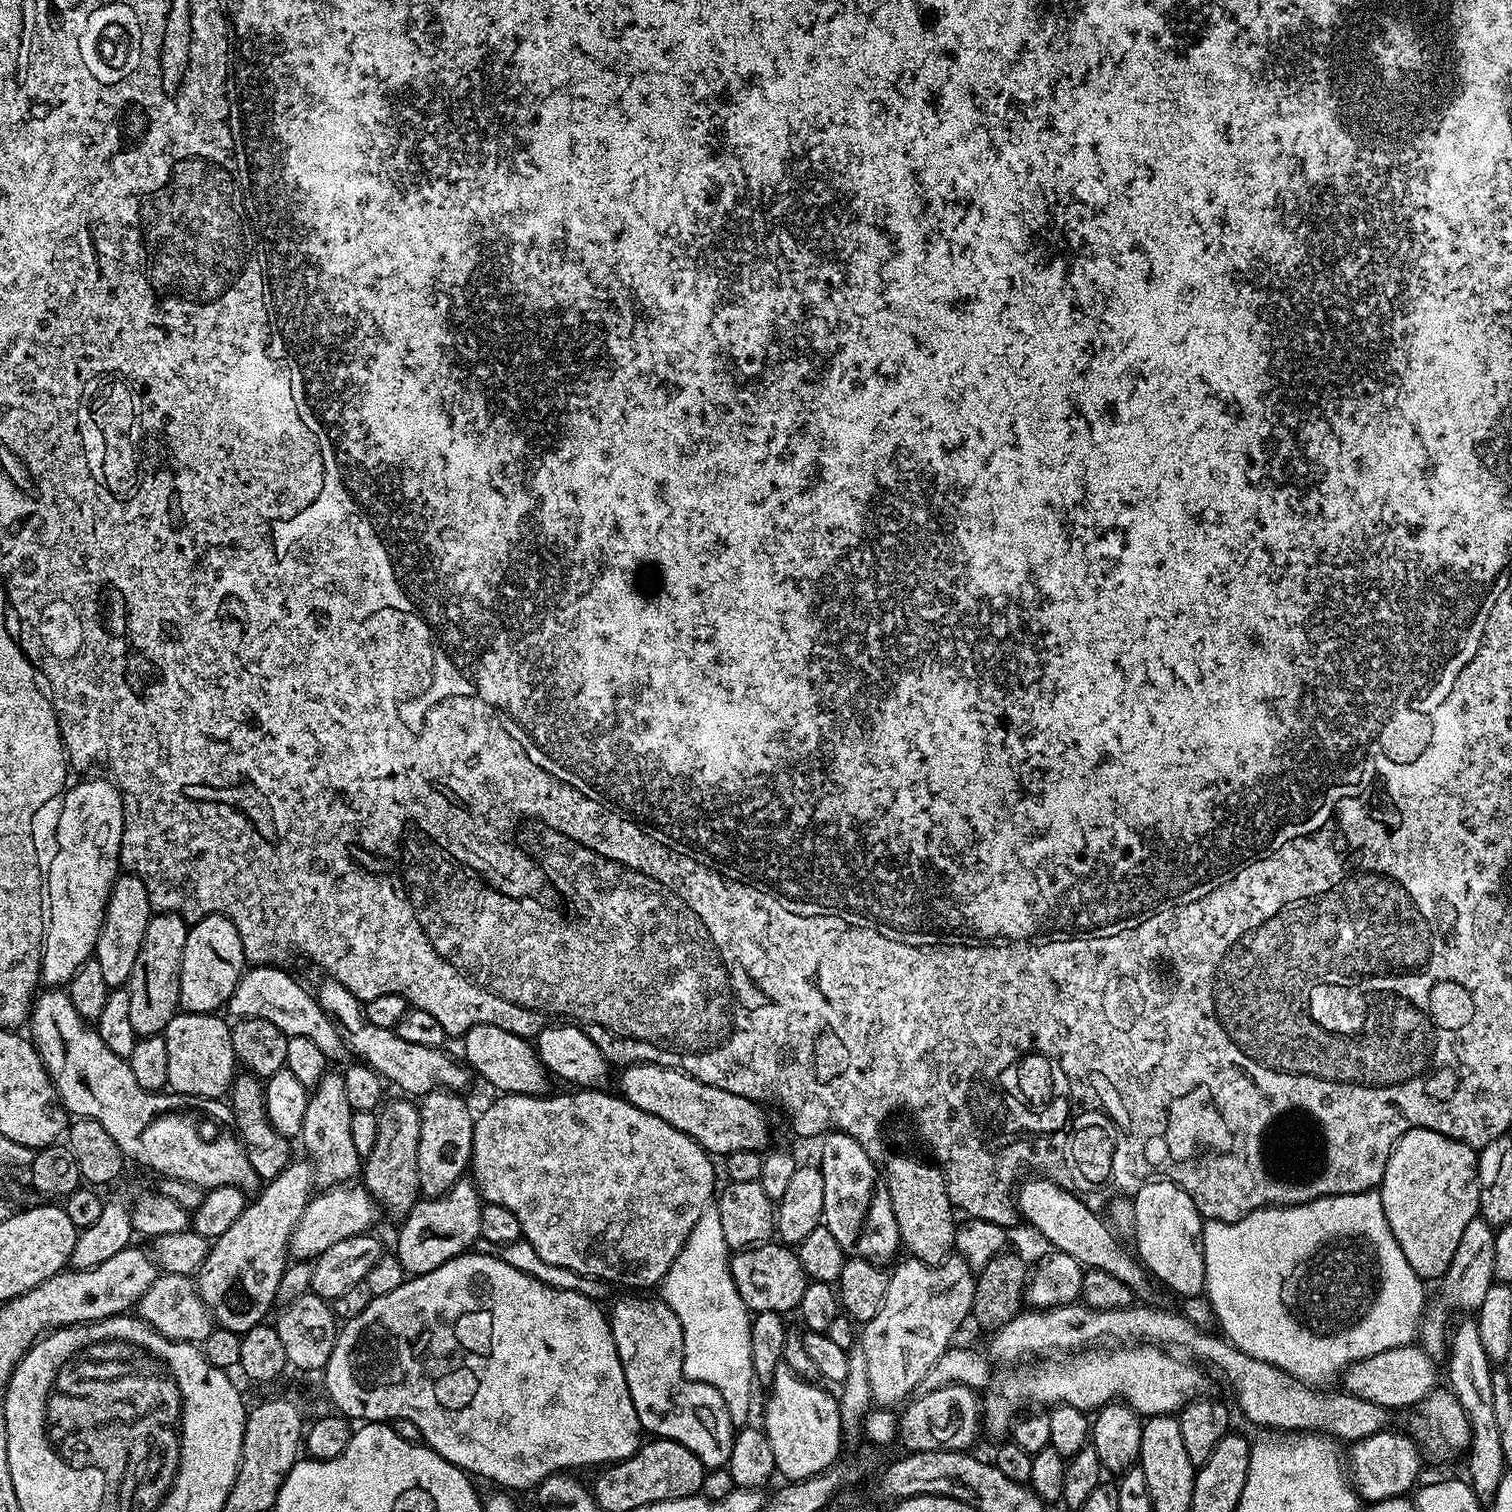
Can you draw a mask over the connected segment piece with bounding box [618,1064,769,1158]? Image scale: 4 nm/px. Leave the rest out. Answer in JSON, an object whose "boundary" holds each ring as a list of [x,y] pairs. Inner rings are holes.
{"boundary":[[[630,1064],[623,1071],[618,1089],[623,1099],[638,1106],[638,1110],[646,1110],[646,1114],[662,1118],[662,1122],[698,1142],[713,1157],[723,1158],[738,1150],[760,1152],[769,1147],[768,1120],[757,1101],[718,1090],[718,1086],[710,1086],[678,1068]]]}

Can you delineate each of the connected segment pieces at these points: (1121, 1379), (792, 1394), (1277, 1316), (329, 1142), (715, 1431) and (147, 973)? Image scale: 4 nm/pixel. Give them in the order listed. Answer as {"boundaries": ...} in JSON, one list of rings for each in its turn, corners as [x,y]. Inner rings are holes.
{"boundaries":[[[[1141,1343],[1140,1348],[1132,1347],[1136,1346],[1100,1346],[1073,1355],[1069,1364],[1059,1364],[1059,1359],[1052,1358],[1045,1363],[1048,1364],[1045,1368],[1016,1366],[1005,1371],[1008,1373],[1000,1381],[995,1381],[996,1392],[983,1397],[983,1427],[992,1436],[1000,1436],[1003,1432],[1005,1435],[1011,1429],[1014,1417],[1021,1411],[1019,1408],[1027,1400],[1036,1404],[1032,1406],[1069,1404],[1096,1410],[1122,1398],[1129,1408],[1147,1418],[1179,1413],[1184,1405],[1191,1404],[1203,1393],[1200,1391],[1207,1386],[1208,1380],[1195,1363],[1154,1344]]],[[[778,1370],[776,1373],[772,1375],[772,1379],[770,1381],[770,1387],[772,1389],[768,1392],[768,1401],[764,1404],[764,1421],[762,1421],[762,1427],[764,1432],[770,1438],[770,1446],[774,1449],[774,1462],[776,1463],[776,1471],[785,1481],[798,1481],[798,1480],[806,1480],[814,1475],[821,1475],[825,1472],[825,1470],[834,1464],[838,1460],[841,1459],[842,1453],[840,1453],[840,1431],[842,1431],[842,1425],[840,1422],[840,1402],[839,1399],[835,1395],[832,1396],[827,1392],[824,1388],[819,1388],[819,1383],[803,1380],[800,1375],[796,1372],[790,1372],[787,1370]]],[[[1379,1191],[1323,1196],[1305,1204],[1291,1204],[1285,1208],[1259,1208],[1233,1224],[1217,1220],[1204,1220],[1200,1229],[1200,1241],[1204,1251],[1203,1295],[1207,1297],[1213,1308],[1215,1323],[1224,1339],[1230,1341],[1239,1352],[1250,1354],[1250,1358],[1265,1360],[1267,1364],[1281,1368],[1286,1374],[1302,1381],[1303,1384],[1328,1386],[1330,1385],[1328,1383],[1336,1375],[1337,1379],[1353,1360],[1364,1360],[1382,1350],[1402,1348],[1417,1339],[1420,1322],[1426,1312],[1426,1307],[1424,1308],[1426,1284],[1418,1274],[1414,1274],[1414,1270],[1410,1270],[1410,1262],[1406,1262],[1406,1254],[1402,1254],[1402,1246],[1398,1246],[1398,1242],[1386,1222]]],[[[329,1070],[311,1089],[306,1102],[306,1114],[302,1114],[299,1139],[304,1140],[307,1159],[311,1161],[312,1179],[320,1190],[337,1188],[340,1184],[355,1181],[362,1172],[362,1158],[350,1135],[352,1107],[346,1099],[344,1077],[339,1071]]],[[[626,1298],[618,1301],[608,1312],[611,1333],[618,1346],[619,1361],[622,1362],[626,1384],[630,1389],[630,1398],[634,1402],[641,1429],[649,1435],[663,1440],[674,1440],[695,1454],[703,1462],[705,1469],[720,1469],[727,1465],[730,1450],[733,1449],[733,1438],[736,1430],[729,1416],[728,1404],[722,1394],[708,1383],[690,1380],[684,1376],[683,1352],[685,1338],[681,1322],[671,1306],[662,1298]]],[[[156,912],[146,926],[146,934],[142,934],[142,946],[126,985],[130,994],[130,1023],[138,1038],[161,1035],[170,1018],[181,1011],[180,971],[189,927],[189,921],[176,912]]]]}

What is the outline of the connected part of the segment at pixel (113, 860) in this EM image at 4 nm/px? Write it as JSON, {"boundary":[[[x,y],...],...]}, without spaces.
{"boundary":[[[111,779],[80,780],[59,801],[60,817],[56,820],[56,853],[46,864],[46,923],[41,956],[41,981],[50,988],[62,988],[70,983],[81,966],[93,957],[104,915],[117,876],[121,875],[120,847],[124,833],[124,797]]]}

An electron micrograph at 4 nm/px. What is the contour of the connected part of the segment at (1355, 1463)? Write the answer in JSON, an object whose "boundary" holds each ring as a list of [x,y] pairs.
{"boundary":[[[1385,1430],[1355,1441],[1349,1447],[1352,1449],[1346,1452],[1346,1472],[1361,1501],[1375,1502],[1408,1496],[1417,1487],[1422,1449],[1407,1431],[1392,1431]]]}

